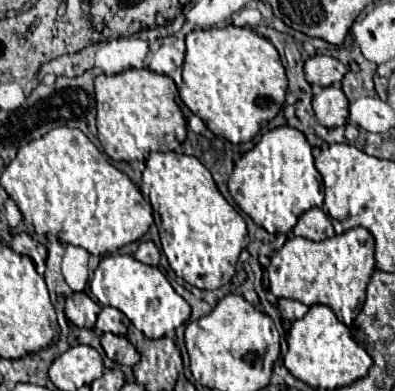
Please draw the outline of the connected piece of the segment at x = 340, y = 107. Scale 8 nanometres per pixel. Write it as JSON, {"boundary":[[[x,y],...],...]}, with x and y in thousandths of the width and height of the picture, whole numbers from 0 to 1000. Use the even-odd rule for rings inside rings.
{"boundary":[[[820,223],[790,253],[795,289],[820,325],[866,325],[881,304],[881,253],[861,223]]]}

